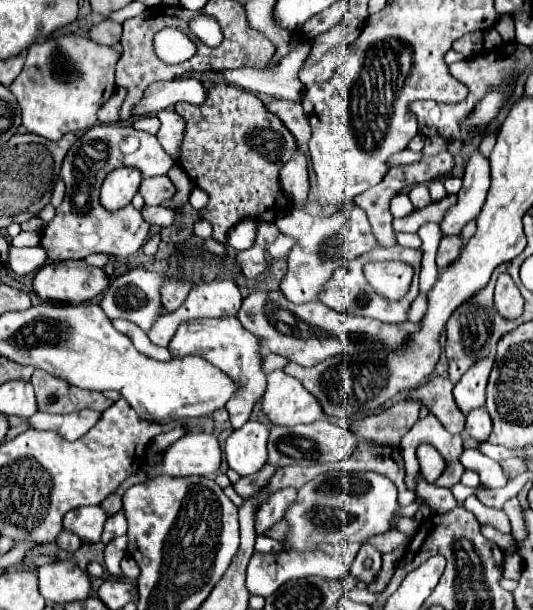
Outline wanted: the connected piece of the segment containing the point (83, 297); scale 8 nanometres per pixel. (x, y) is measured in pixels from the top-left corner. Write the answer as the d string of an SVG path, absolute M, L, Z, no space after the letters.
M85 261L45 263L33 279L35 293L45 301L57 303L87 303L107 285L105 271Z

